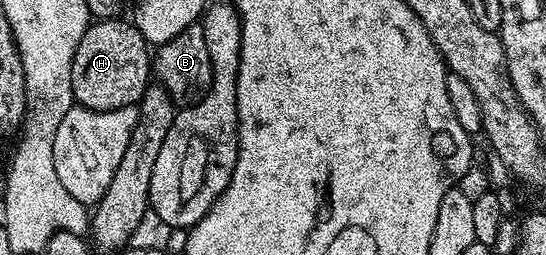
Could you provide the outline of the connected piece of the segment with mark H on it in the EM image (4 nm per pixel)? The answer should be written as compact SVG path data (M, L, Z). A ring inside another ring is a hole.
M123 17L93 21L82 36L72 61L75 105L98 112L136 106L148 89L152 74L150 45L136 25L124 21Z

